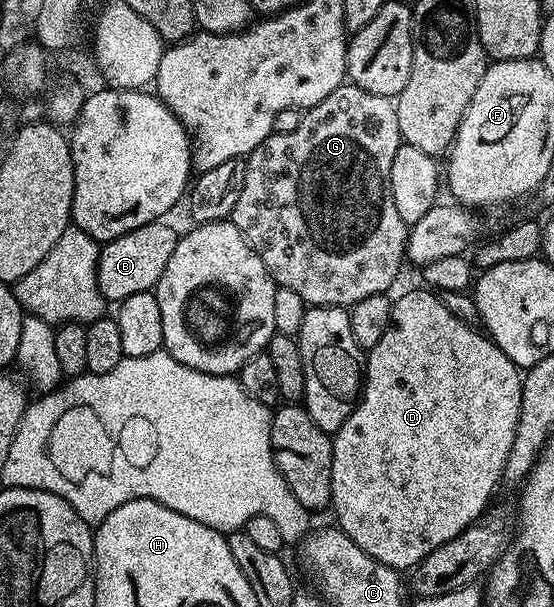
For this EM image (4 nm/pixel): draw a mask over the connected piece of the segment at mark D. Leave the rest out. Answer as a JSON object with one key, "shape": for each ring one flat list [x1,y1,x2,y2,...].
{"shape":[[432,290,409,291,406,295,396,296,391,309,391,321,387,325,387,333,367,352,363,363,363,386,353,412,343,421,343,425,332,436,333,460,331,461,331,493,333,501,331,511,337,514,336,526,341,528,363,553,375,557,388,567,398,569,412,569,422,563,425,558,439,545,447,545,451,537,466,531,472,523,477,522,490,506,489,498,493,490,498,489,502,482,504,465,507,455,512,451,512,442,517,435,517,426,520,421,520,397,522,372,509,360,507,353,493,344,488,335,482,333,476,326,459,320,451,313,447,304,441,300,440,294]]}

